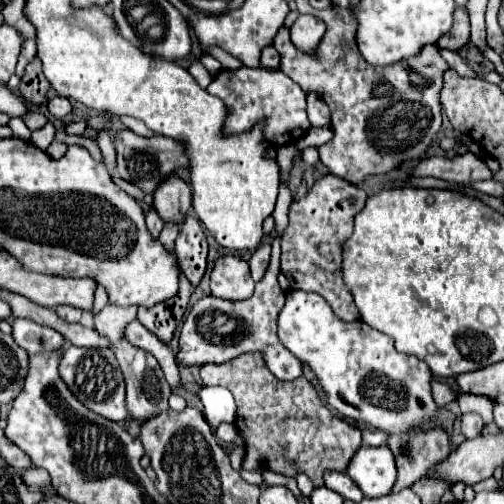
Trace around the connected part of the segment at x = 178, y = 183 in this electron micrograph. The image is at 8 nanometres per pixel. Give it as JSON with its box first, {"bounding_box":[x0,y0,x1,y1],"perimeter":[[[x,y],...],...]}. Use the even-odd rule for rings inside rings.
{"bounding_box":[153,173,191,225],"perimeter":[[[171,173],[167,181],[157,185],[153,203],[163,221],[175,221],[179,225],[191,209],[191,187],[177,173]]]}

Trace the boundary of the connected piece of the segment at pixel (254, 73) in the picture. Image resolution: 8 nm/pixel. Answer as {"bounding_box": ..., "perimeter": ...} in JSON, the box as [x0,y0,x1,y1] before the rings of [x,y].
{"bounding_box":[207,67,309,145],"perimeter":[[[239,67],[239,69],[223,69],[219,71],[207,91],[219,99],[225,101],[229,109],[227,117],[227,131],[229,133],[241,133],[249,131],[255,121],[267,119],[265,123],[265,135],[271,141],[271,145],[289,145],[291,141],[303,137],[309,131],[309,119],[307,119],[307,105],[305,105],[305,91],[291,81],[283,71],[275,69],[249,69],[249,67]]]}

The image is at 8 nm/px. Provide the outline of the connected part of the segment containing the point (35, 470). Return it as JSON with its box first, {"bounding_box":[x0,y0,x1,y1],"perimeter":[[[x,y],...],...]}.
{"bounding_box":[21,467,49,489],"perimeter":[[[31,467],[31,469],[25,469],[21,473],[23,477],[23,483],[29,487],[29,489],[45,489],[49,485],[49,473],[45,469],[39,469],[39,467]]]}

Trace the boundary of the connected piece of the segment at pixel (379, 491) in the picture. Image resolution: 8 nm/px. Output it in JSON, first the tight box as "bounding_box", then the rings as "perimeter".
{"bounding_box":[347,445,397,497],"perimeter":[[[387,445],[361,447],[351,459],[347,475],[359,485],[365,497],[383,497],[391,493],[397,479],[395,457]]]}

